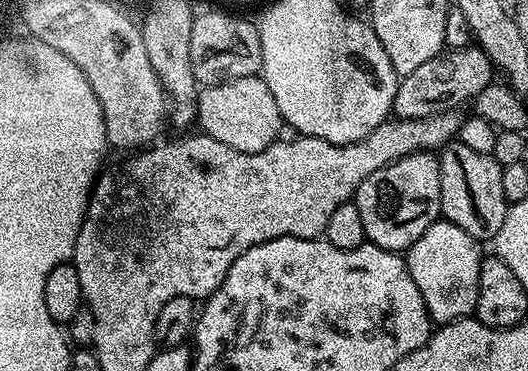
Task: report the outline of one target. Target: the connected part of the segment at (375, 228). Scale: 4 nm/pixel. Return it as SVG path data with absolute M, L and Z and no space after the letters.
M427 151L402 157L370 173L370 177L358 185L354 201L358 205L358 213L362 213L367 242L387 251L407 252L414 241L418 241L418 237L422 237L422 233L441 218L440 160Z

